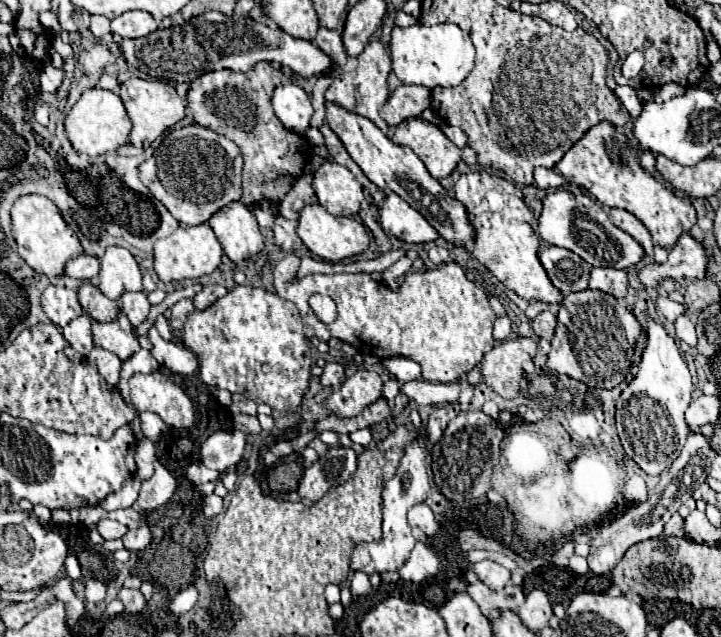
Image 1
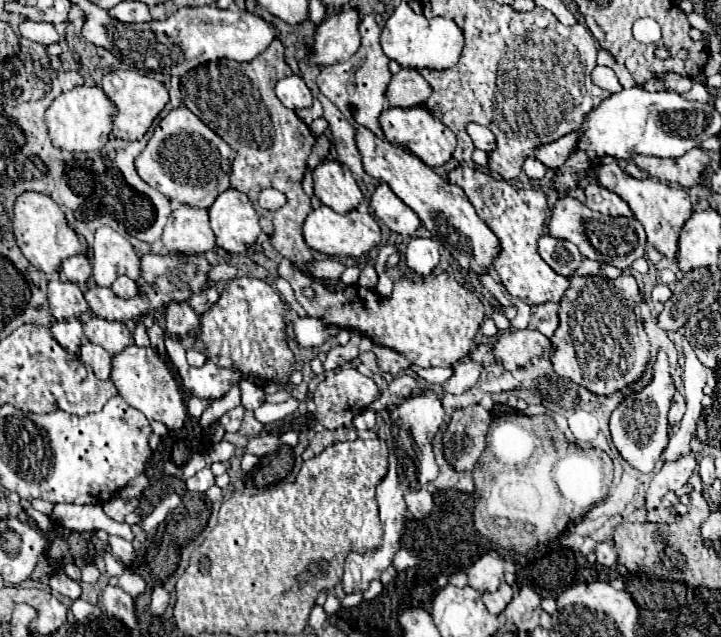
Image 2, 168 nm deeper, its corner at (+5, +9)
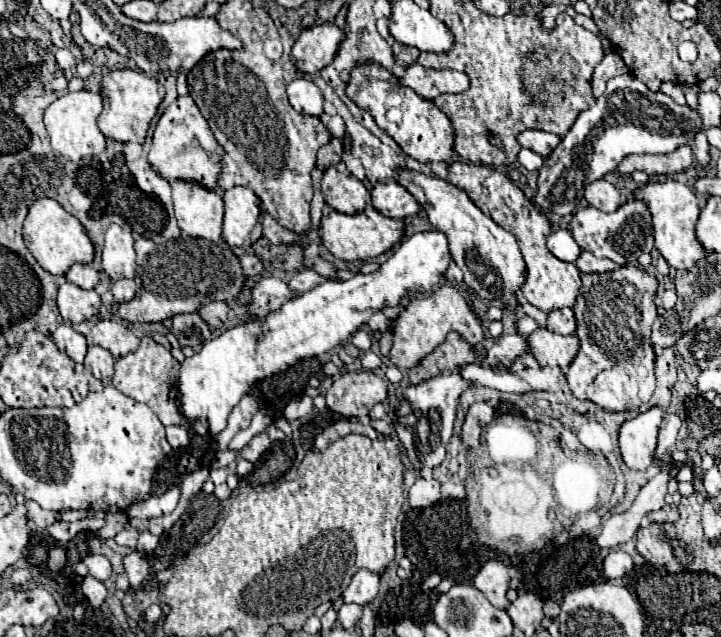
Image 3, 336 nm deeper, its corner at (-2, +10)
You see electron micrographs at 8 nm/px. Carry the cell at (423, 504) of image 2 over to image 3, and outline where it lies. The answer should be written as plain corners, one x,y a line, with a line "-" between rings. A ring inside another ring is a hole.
418,478
408,492
412,508
428,508
440,500
440,482
434,478

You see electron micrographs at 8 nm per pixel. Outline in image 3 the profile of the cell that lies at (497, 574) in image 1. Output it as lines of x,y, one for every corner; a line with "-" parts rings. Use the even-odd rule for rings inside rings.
490,560
486,562
480,572
474,576
474,586
486,594
486,598
490,600
492,606
504,610
508,606
508,584
510,584
510,576
508,576
508,568
498,562
498,560

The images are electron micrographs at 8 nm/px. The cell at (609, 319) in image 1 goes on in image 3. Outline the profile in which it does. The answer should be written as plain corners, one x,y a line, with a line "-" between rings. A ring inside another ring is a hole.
620,266
614,272
604,274
582,274
582,286
574,304
574,314
578,320
576,336
582,346
574,362
570,364
566,378
572,388
572,394
578,400
590,400
606,412
626,412
638,410
646,404
654,392
654,350
650,346
650,326
656,320
656,296
658,280
648,274
642,266

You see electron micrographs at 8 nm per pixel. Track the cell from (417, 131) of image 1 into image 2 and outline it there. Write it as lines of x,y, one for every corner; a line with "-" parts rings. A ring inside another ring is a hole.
425,107
385,109
379,117
379,123
381,123
381,129
387,141
407,147
413,155
417,155
431,169
445,165
455,151
455,133
447,125
443,125
439,117
431,115

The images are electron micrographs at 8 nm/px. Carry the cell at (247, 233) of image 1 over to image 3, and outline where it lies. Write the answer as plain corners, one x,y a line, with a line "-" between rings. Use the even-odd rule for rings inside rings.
236,186
224,192
224,226
222,226
222,238
228,242
230,248
252,246
252,234
256,226
256,238
260,230
260,198
250,188

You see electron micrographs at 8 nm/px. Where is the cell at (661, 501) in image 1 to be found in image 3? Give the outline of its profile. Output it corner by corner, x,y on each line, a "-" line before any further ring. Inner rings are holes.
612,550
606,558
604,558
604,576
608,580
616,580
622,578
624,574
628,574
632,570
632,558
626,552
620,550

